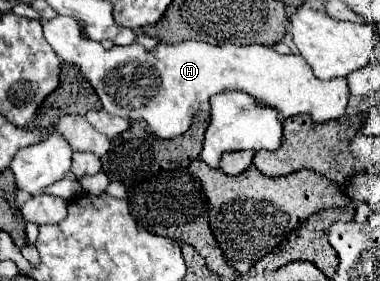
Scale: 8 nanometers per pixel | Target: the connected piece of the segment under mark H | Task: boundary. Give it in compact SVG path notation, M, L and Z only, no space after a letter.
M71 16L45 20L43 34L59 58L81 68L105 110L123 118L145 120L159 138L185 134L199 104L207 102L213 94L227 90L259 96L279 110L281 120L295 114L309 114L315 122L327 122L343 116L347 110L349 86L345 78L319 80L301 56L281 56L261 44L213 46L187 40L181 44L159 44L155 50L145 50L139 44L105 50L99 42L83 38L79 22Z

